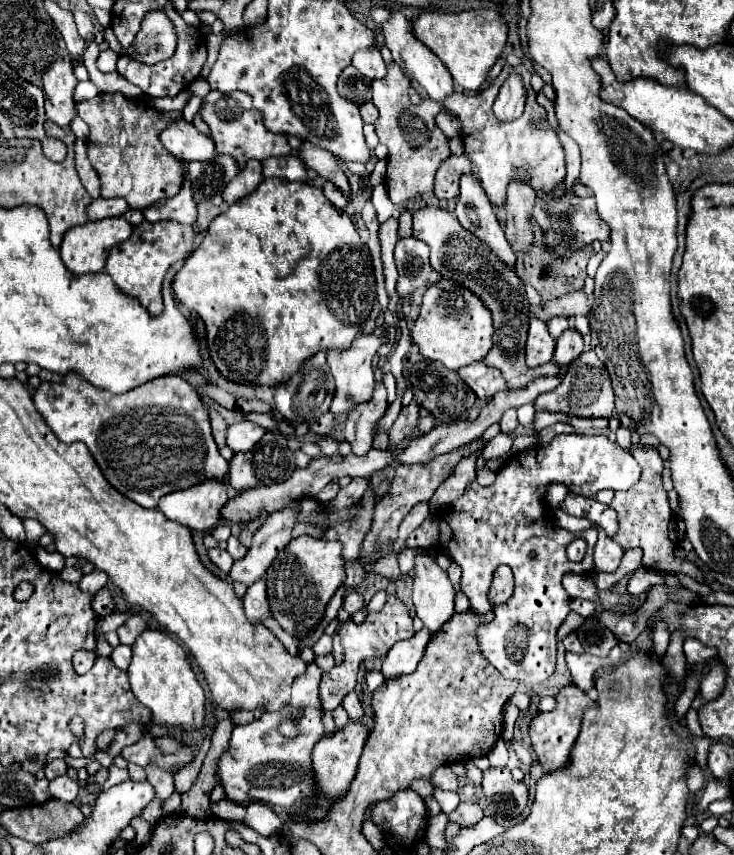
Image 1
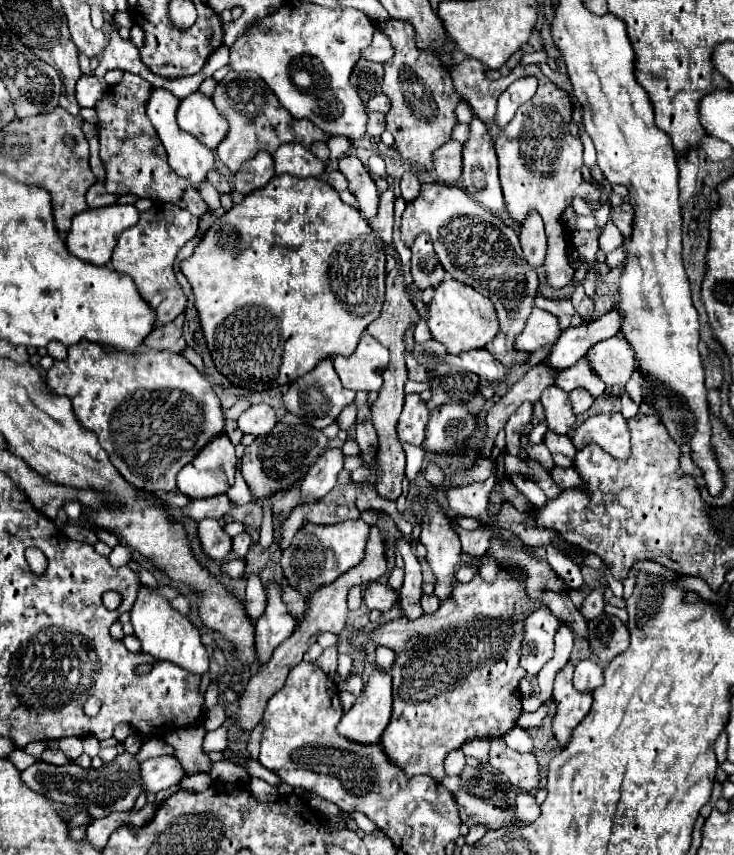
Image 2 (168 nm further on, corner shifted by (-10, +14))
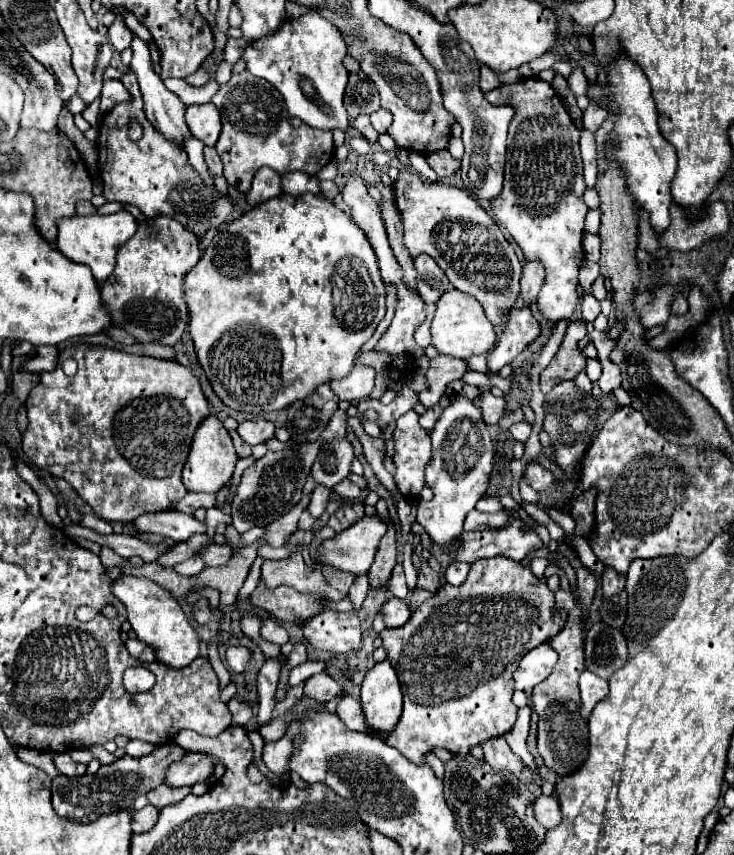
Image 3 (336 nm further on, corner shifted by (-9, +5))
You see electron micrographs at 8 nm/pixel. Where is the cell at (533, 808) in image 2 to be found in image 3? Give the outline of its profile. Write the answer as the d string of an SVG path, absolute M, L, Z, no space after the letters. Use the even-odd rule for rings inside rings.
M540 796L536 798L536 818L542 822L542 826L556 828L562 822L562 810L560 810L560 802L556 796Z

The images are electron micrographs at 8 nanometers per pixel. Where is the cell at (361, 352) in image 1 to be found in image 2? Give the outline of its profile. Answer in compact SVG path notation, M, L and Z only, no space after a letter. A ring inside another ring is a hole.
M363 335L355 353L335 355L333 365L345 389L351 391L379 391L383 385L383 371L387 369L389 351L371 335Z

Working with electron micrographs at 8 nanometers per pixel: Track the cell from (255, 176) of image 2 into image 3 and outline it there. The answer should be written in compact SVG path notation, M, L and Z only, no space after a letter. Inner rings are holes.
M258 170L256 178L252 180L252 188L246 194L246 202L250 206L262 204L270 198L274 198L276 194L282 194L282 184L280 184L280 174L276 174L274 170Z

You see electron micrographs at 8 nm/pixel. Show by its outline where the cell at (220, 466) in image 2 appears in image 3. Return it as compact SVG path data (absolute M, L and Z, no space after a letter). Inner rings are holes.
M210 414L196 428L190 454L188 454L184 472L182 472L182 482L186 484L190 492L218 492L232 478L236 462L238 462L238 456L232 446L230 434L222 426L222 422L214 414Z

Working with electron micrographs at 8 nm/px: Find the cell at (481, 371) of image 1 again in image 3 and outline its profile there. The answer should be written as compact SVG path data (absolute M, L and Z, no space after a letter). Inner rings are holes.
M442 354L438 358L434 358L426 372L428 388L424 392L420 392L420 404L424 408L436 406L438 400L444 396L444 386L458 380L464 372L468 372L468 368L464 366L464 360L460 360L460 358L442 356Z

